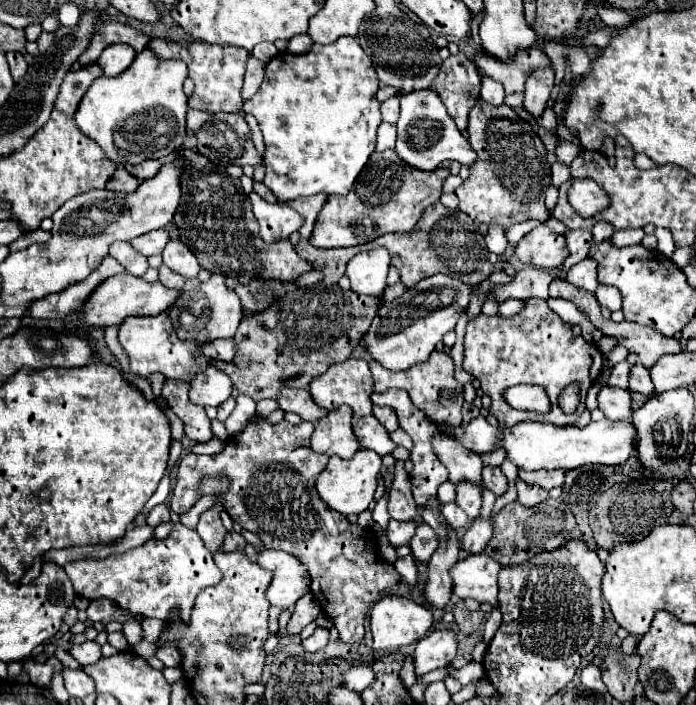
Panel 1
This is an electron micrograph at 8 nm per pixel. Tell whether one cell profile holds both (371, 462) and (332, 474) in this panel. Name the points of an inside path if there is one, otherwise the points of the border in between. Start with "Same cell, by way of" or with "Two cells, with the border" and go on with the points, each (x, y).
Same cell, by way of (353, 470)

